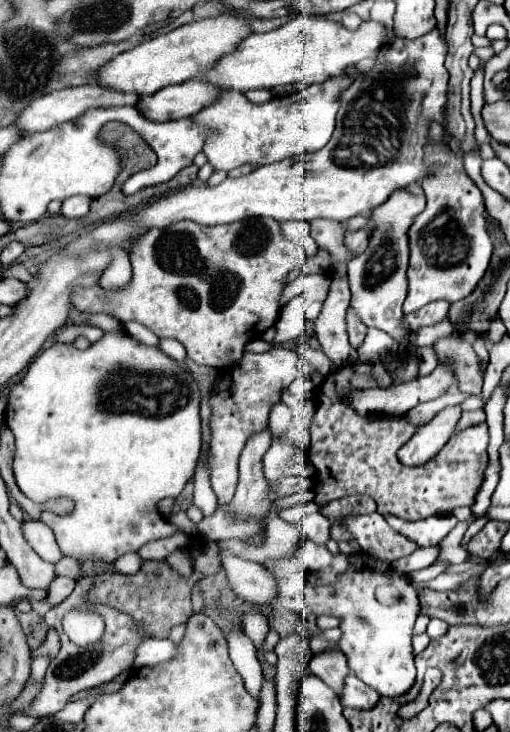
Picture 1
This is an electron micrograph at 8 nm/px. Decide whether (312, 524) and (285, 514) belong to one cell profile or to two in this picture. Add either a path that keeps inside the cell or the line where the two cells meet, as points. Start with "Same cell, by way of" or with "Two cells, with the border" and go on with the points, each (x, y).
Two cells, with the border (300, 523), (303, 517), (306, 517), (307, 515), (312, 515), (313, 513), (320, 512)

